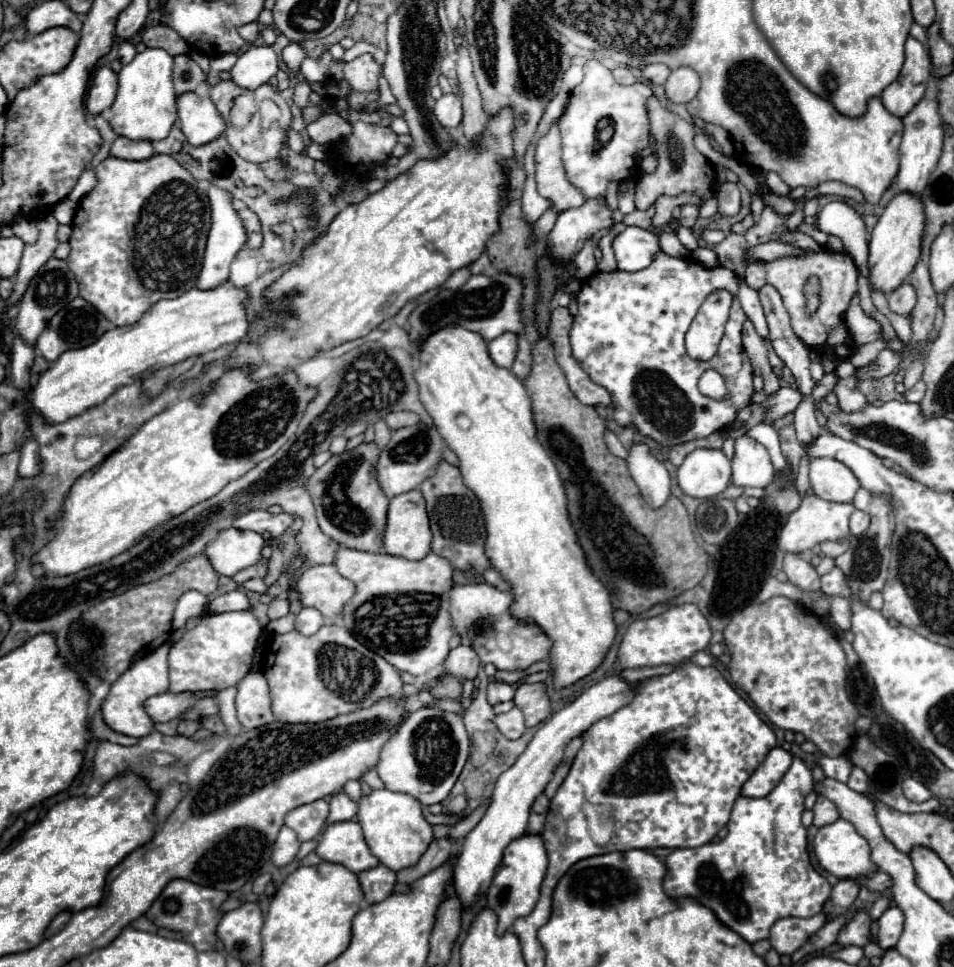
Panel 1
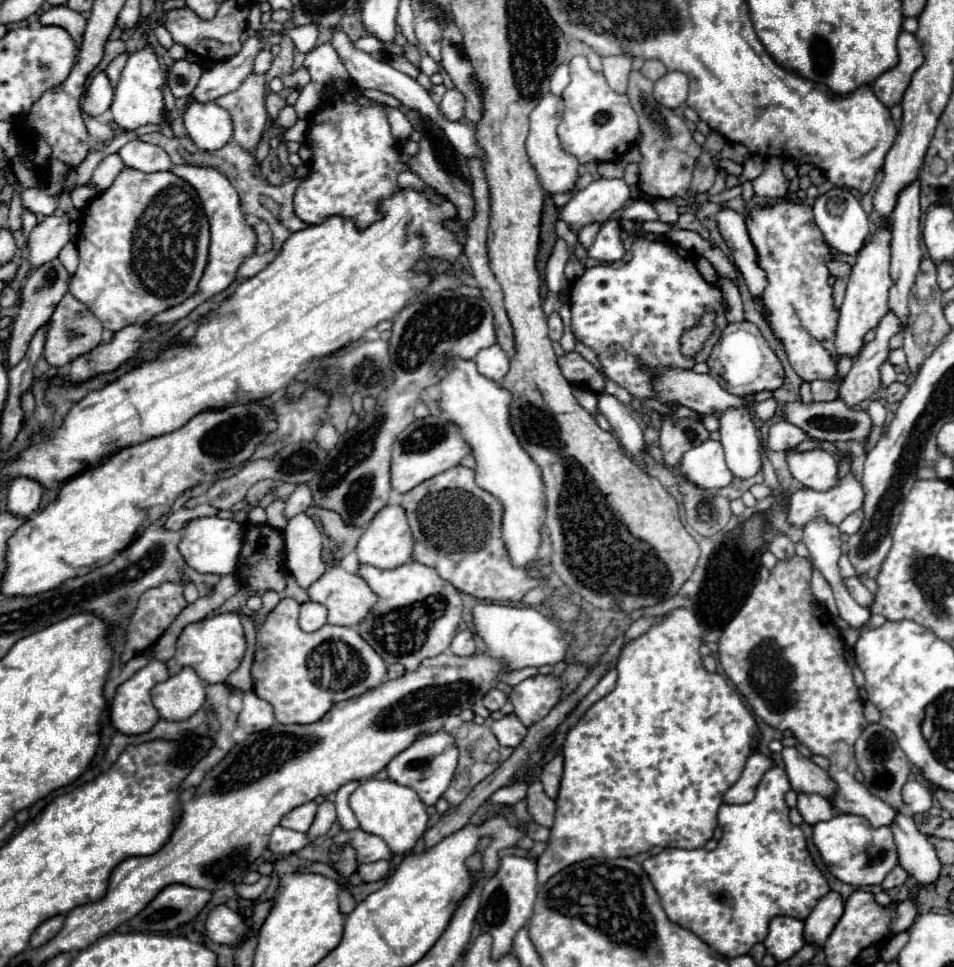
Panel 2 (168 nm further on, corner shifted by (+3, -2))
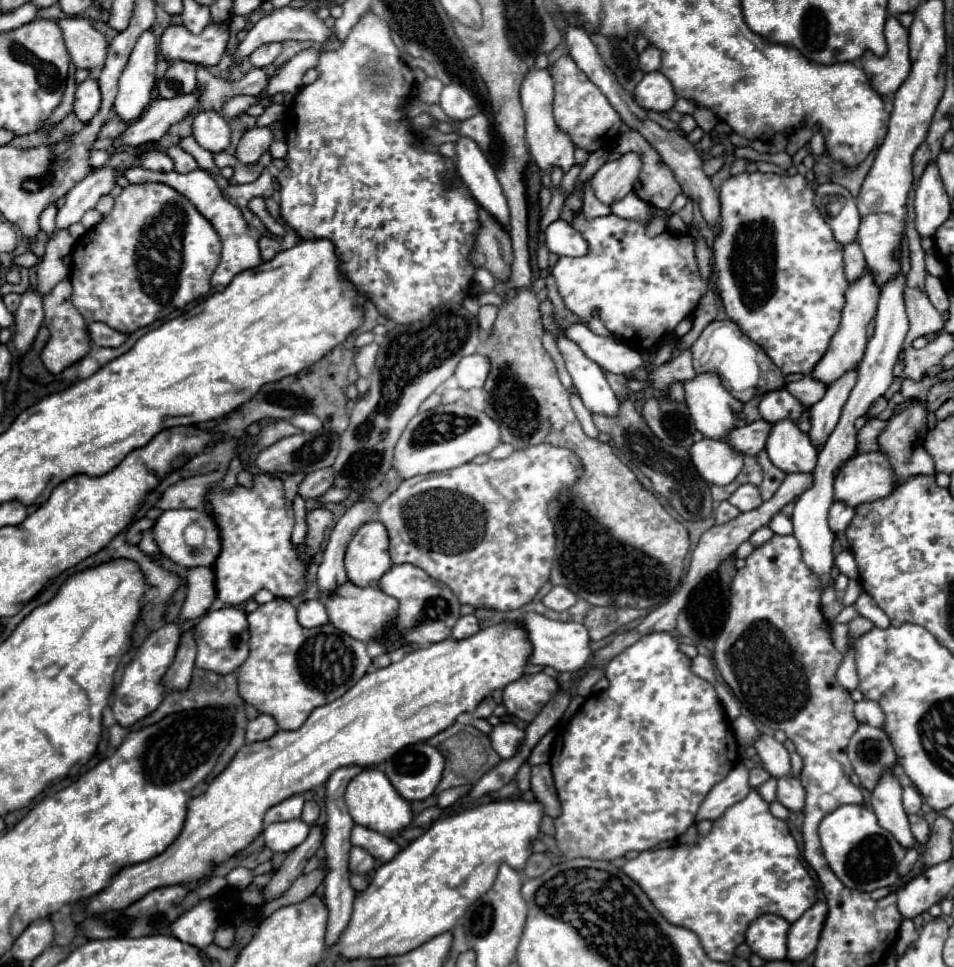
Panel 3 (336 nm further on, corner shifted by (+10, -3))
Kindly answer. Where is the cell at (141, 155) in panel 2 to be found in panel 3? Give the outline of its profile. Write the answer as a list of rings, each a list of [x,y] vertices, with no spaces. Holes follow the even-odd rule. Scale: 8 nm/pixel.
[[[147,152],[141,156],[141,166],[153,172],[171,172],[173,170],[173,160],[171,156],[163,152]]]

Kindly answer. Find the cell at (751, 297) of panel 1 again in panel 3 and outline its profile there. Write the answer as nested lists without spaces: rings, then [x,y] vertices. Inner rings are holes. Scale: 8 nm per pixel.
[[[633,192],[627,194],[625,198],[613,202],[609,208],[617,216],[623,216],[623,218],[629,218],[629,220],[643,220],[645,224],[649,224],[653,220],[653,216],[649,216],[649,212],[647,212],[649,206],[637,194],[633,194]]]

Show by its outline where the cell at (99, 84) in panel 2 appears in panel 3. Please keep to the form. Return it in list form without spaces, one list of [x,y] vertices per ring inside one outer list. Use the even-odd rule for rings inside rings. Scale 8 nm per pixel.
[[[87,78],[85,82],[81,82],[77,86],[75,92],[75,104],[73,104],[73,112],[77,114],[77,118],[81,122],[89,122],[95,112],[99,110],[101,104],[101,92],[99,92],[99,84],[95,78]]]

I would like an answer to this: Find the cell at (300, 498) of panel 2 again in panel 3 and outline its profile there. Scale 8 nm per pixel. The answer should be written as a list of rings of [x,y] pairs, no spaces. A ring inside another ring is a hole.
[[[323,468],[311,472],[299,486],[299,494],[303,498],[317,498],[325,494],[333,486],[333,468]]]

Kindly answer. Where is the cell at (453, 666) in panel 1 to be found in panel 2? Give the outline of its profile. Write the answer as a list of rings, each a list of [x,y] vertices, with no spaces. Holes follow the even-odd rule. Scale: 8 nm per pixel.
[[[460,631],[460,633],[452,639],[450,651],[452,651],[454,655],[458,655],[458,657],[472,657],[474,651],[476,651],[472,631]]]

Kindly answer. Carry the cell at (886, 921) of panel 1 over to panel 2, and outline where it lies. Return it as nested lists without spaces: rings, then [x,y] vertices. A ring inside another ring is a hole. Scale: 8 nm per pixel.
[[[908,899],[908,901],[902,901],[896,909],[896,915],[890,923],[890,931],[894,935],[906,931],[910,927],[910,923],[914,923],[914,915],[918,915],[918,909],[914,907],[914,899]]]

